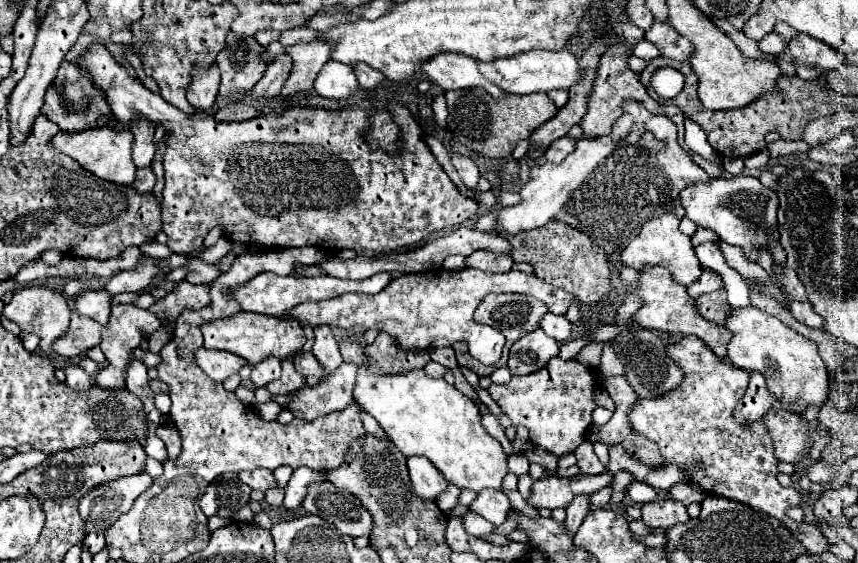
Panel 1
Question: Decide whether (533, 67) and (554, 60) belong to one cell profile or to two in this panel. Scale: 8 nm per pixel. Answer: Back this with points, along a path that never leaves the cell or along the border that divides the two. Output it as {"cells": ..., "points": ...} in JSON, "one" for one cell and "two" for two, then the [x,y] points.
{"cells":"one","points":[[543,61]]}

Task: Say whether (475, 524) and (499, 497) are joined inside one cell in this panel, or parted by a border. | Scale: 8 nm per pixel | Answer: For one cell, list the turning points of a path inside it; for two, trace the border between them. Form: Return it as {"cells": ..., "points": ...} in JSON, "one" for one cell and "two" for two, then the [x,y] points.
{"cells":"two","points":[[469,511],[473,511],[473,513],[481,515],[483,519],[490,521],[493,525],[496,526]]}

